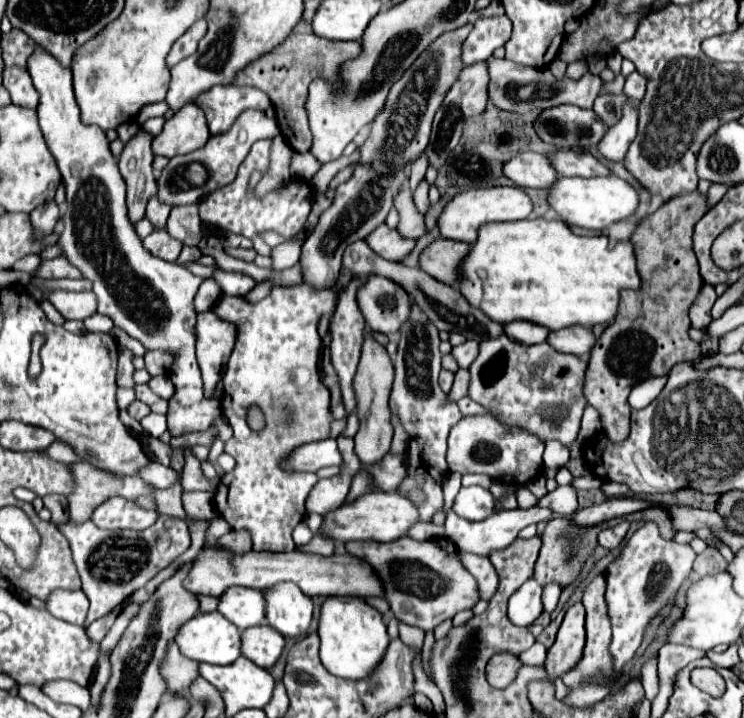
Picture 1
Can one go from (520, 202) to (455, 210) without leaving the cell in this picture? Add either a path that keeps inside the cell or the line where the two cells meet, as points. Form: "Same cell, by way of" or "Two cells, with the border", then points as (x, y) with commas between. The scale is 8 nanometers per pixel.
Same cell, by way of (488, 200)

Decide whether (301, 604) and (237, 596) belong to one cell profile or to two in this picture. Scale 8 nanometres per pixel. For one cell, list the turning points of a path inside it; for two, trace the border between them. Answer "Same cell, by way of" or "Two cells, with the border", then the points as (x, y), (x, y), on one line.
Two cells, with the border (265, 591), (265, 618), (267, 619), (267, 624)

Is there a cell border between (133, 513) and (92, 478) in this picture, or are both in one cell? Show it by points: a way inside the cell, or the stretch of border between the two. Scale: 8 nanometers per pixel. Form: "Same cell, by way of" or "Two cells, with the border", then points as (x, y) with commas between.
Two cells, with the border (89, 520), (94, 509), (110, 497), (118, 496), (134, 500)

